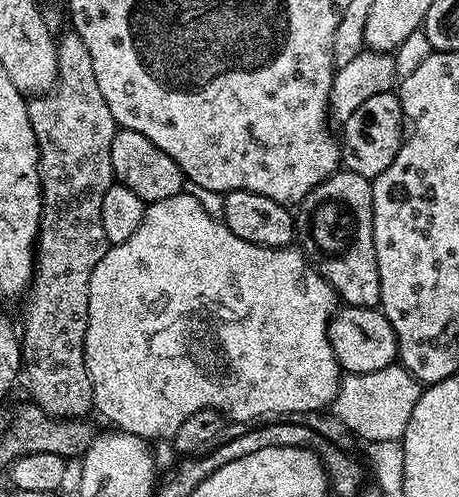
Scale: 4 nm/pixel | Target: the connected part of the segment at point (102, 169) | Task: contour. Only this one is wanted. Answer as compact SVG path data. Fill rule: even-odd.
M66 30L56 40L58 47L58 80L54 87L27 103L28 118L38 143L38 173L42 183L42 221L38 227L38 243L34 262L34 277L25 293L26 325L21 325L22 372L30 383L29 399L50 416L61 420L77 420L89 417L94 408L92 378L88 378L84 342L88 330L88 282L96 262L104 258L108 241L104 234L104 222L100 218L100 206L104 206L104 194L114 183L112 170L112 138L119 126L100 94L96 83L96 70L92 70L92 54L84 46L84 38L72 30Z

